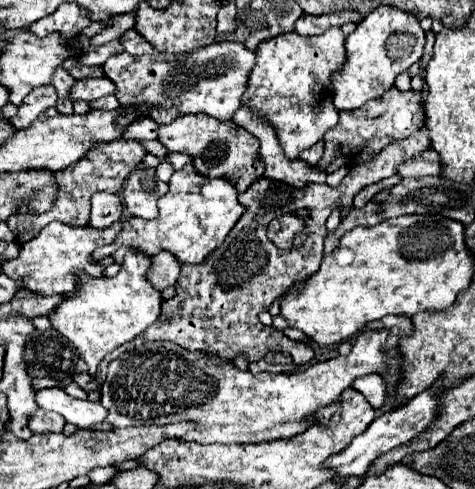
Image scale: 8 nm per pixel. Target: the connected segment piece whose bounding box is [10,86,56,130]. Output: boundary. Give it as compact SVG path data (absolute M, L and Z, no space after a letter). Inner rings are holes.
M44 86L44 88L36 88L36 92L28 94L18 110L18 114L14 118L10 118L10 122L22 130L28 124L32 124L32 120L36 120L38 116L42 116L48 108L56 106L56 90L54 86Z

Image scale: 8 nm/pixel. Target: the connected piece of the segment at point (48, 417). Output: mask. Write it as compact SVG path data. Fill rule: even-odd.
M36 410L32 416L30 416L30 430L34 434L48 434L48 432L60 432L64 428L66 420L56 414L56 412L46 412L46 410Z

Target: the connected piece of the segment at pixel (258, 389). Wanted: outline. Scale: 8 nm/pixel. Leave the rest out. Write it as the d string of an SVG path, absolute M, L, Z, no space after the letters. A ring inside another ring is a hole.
M366 330L358 336L348 356L336 356L332 360L324 360L308 366L306 370L294 372L258 372L238 370L232 362L222 360L216 354L190 352L172 342L146 342L130 352L124 352L120 358L110 362L108 378L100 388L100 402L108 408L108 420L116 428L126 426L142 426L142 424L168 424L180 420L192 420L198 424L196 430L184 436L184 442L200 442L200 444L258 444L276 438L290 438L308 428L308 418L312 418L320 408L338 404L338 398L344 390L352 388L356 378L368 374L384 374L388 356L384 352L384 342L388 338L388 330Z

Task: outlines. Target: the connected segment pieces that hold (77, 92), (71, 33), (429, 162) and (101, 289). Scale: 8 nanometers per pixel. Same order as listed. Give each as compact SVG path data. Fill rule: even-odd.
M100 76L100 78L78 80L72 86L70 98L90 102L90 100L96 100L96 98L102 98L102 96L108 96L108 94L116 94L116 84L112 80L106 80L106 76Z
M62 4L62 6L58 6L56 12L52 12L50 16L44 16L36 24L32 24L30 30L36 36L60 32L66 38L74 38L84 28L88 28L90 22L92 22L90 14L84 8L80 8L78 4Z
M426 150L412 160L404 162L398 170L398 176L402 178L422 178L422 176L442 176L442 162L440 154Z
M128 252L122 262L122 270L114 278L84 280L84 286L76 294L68 294L66 300L50 314L52 326L62 332L88 362L88 374L94 376L102 358L114 348L140 336L152 322L160 318L164 304L162 292L156 290L146 278L152 268L152 258L140 252Z

